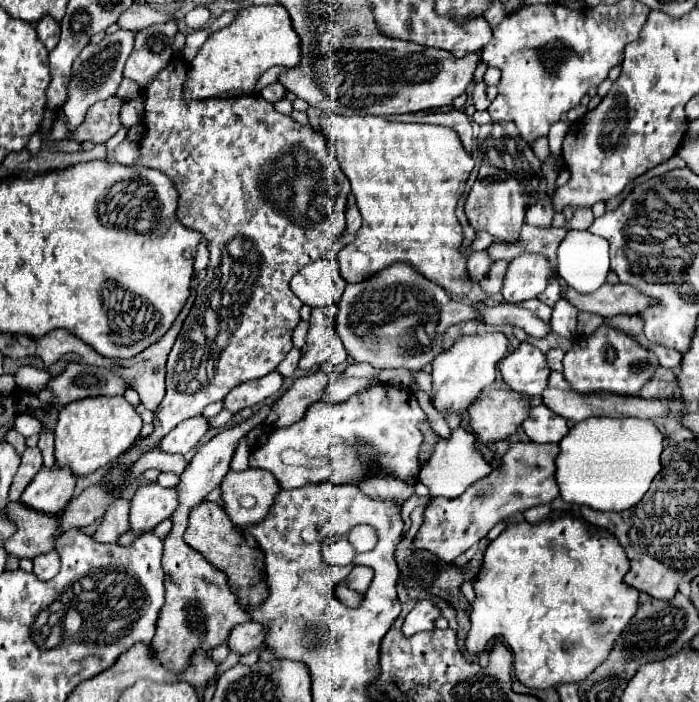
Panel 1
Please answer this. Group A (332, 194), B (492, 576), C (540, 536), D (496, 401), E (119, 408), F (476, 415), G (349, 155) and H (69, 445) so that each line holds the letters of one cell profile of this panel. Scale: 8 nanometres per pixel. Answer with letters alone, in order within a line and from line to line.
A
B C
D F
E H
G

